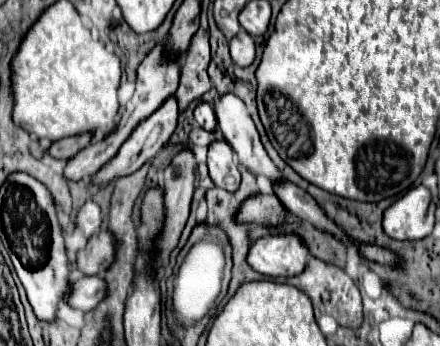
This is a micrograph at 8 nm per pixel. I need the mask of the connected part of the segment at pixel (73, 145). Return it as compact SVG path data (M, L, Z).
M90 132L80 134L80 136L70 136L70 138L62 138L58 142L54 142L48 148L48 154L60 160L70 160L74 158L80 150L84 150L90 144Z

